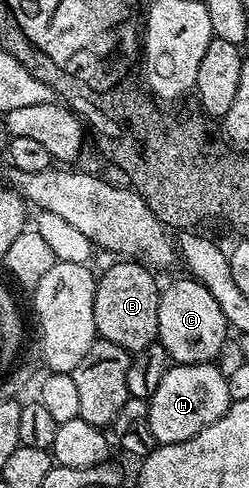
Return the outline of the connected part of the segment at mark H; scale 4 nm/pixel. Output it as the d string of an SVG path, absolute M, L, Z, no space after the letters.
M178 363L170 366L159 381L159 389L147 400L151 433L158 444L178 443L195 437L207 425L225 416L231 402L229 381L224 373L213 363Z

